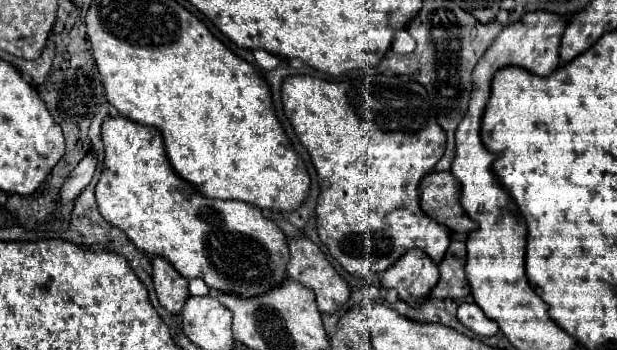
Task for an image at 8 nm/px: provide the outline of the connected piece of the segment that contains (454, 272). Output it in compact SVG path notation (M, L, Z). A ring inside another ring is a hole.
M453 241L445 253L445 259L439 263L441 279L437 287L431 291L431 299L457 299L467 297L471 293L467 275L465 275L465 263L467 263L467 247L465 241Z

